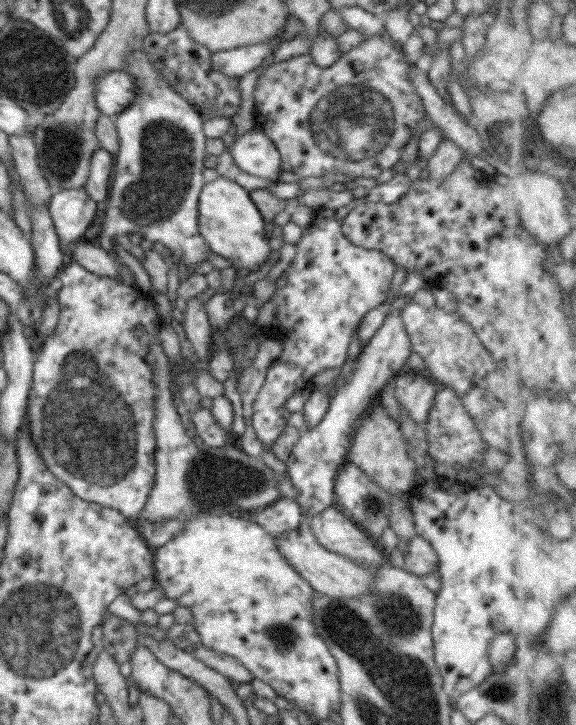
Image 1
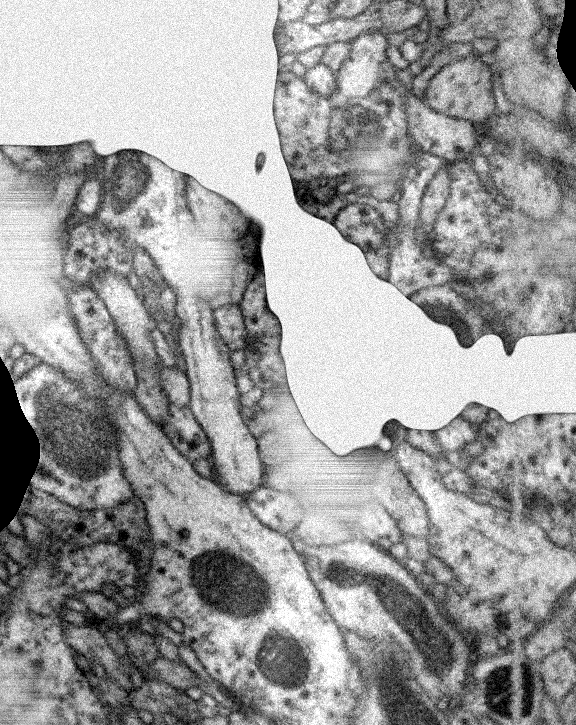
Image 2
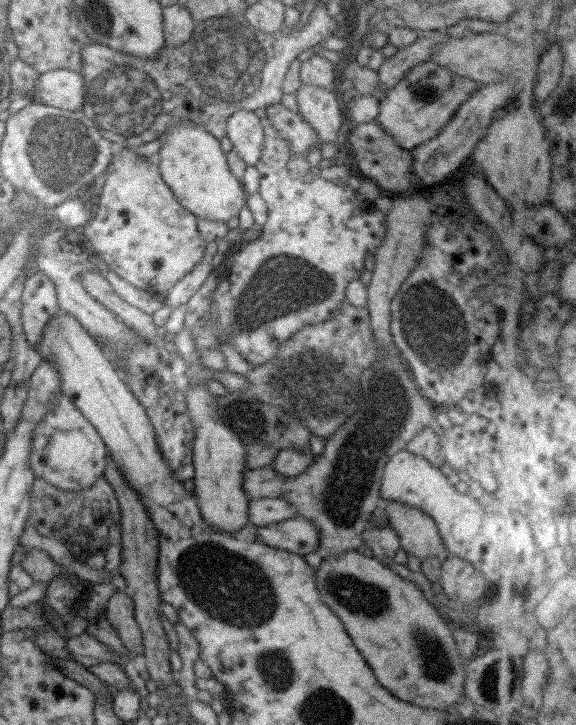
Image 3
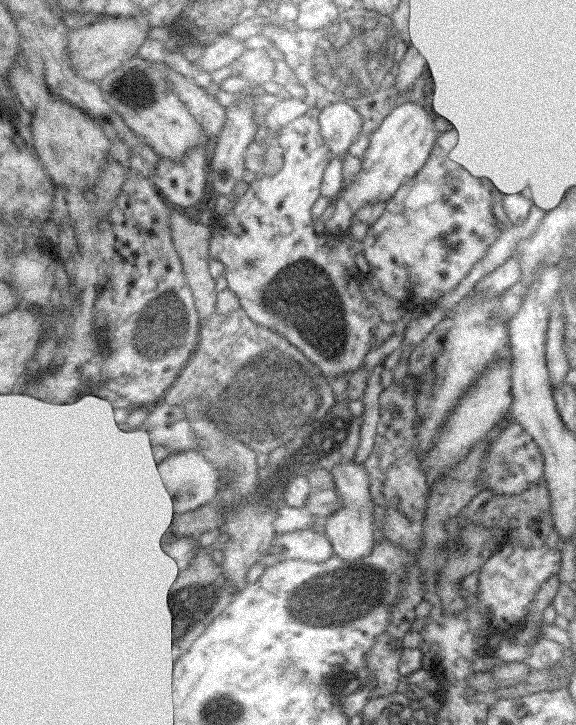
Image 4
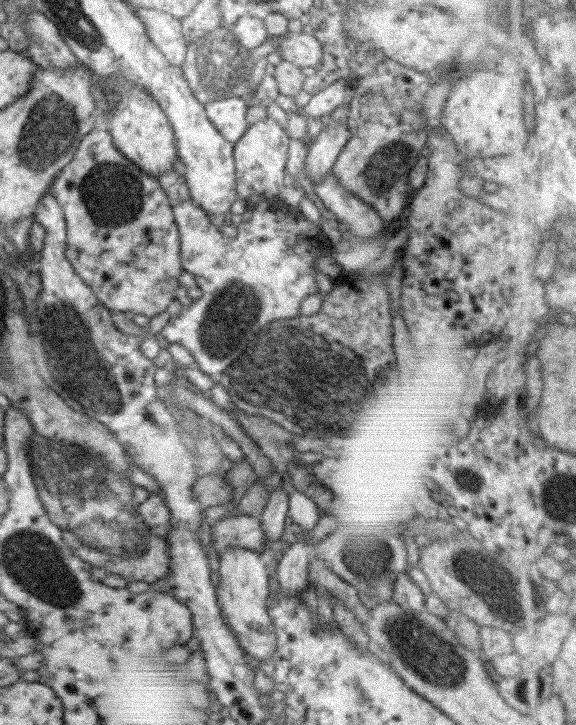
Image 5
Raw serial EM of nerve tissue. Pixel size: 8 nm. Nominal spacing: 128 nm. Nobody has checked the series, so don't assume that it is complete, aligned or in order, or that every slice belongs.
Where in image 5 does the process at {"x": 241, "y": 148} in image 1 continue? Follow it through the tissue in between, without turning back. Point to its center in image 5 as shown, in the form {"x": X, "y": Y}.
{"x": 230, "y": 116}

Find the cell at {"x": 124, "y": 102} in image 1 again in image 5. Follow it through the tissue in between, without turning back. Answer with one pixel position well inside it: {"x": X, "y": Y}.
{"x": 10, "y": 76}

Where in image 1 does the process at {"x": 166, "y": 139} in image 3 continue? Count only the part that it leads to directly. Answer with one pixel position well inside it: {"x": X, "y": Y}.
{"x": 231, "y": 225}

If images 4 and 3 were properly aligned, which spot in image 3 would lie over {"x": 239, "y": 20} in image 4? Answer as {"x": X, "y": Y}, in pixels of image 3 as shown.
{"x": 322, "y": 30}

